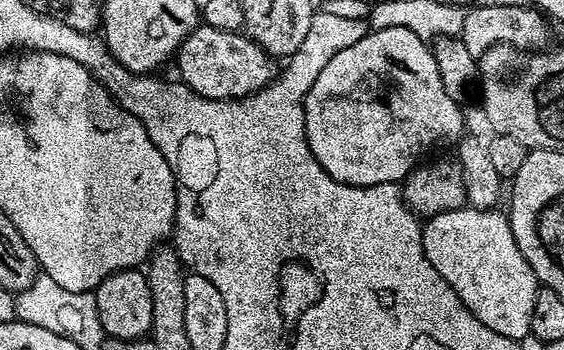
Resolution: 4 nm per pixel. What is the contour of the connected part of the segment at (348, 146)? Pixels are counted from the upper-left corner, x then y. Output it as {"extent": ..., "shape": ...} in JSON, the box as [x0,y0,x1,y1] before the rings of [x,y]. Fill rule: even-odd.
{"extent":[302,26,463,186],"shape":[[[389,26],[379,30],[371,29],[360,40],[356,40],[356,44],[336,52],[336,56],[332,56],[332,60],[328,60],[328,65],[325,68],[320,68],[320,76],[316,76],[316,84],[312,84],[312,88],[308,88],[308,96],[302,107],[304,108],[306,139],[308,140],[308,148],[312,148],[312,156],[324,168],[324,172],[328,172],[328,176],[349,186],[375,186],[385,182],[401,183],[412,173],[414,167],[419,165],[421,158],[418,157],[421,156],[422,150],[436,145],[437,142],[452,141],[451,143],[453,143],[463,137],[463,107],[456,100],[452,100],[452,96],[448,96],[448,92],[444,92],[444,83],[440,80],[440,68],[436,68],[433,49],[419,34],[403,26]]]}

